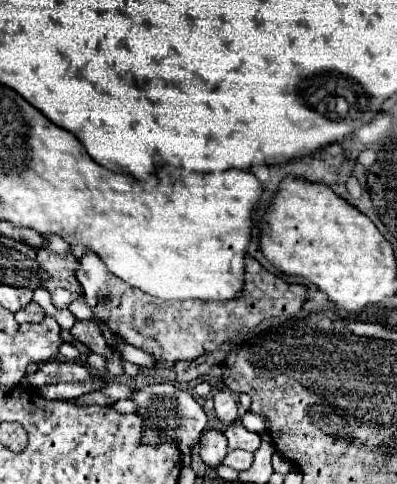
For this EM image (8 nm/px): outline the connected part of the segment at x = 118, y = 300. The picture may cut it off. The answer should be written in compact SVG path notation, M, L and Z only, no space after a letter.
M87 250L81 258L77 280L83 286L85 300L87 306L93 310L93 316L101 318L111 334L121 336L127 344L151 354L155 362L193 362L207 352L217 352L225 342L243 340L243 336L247 336L247 332L251 332L265 318L297 316L305 302L303 296L307 296L305 286L297 288L287 284L279 276L267 272L251 256L247 256L245 292L233 302L157 300L111 274L101 258L97 258L97 254L93 254L91 250Z

